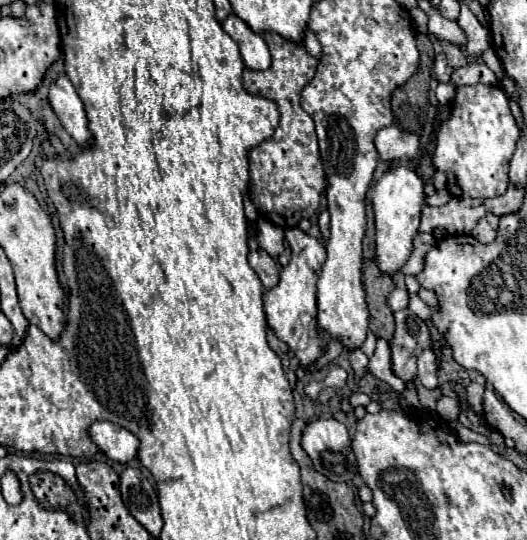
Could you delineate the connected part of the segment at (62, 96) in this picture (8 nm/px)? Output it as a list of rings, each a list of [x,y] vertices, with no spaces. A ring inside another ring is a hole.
[[[59,76],[49,90],[49,102],[53,112],[63,122],[65,130],[73,136],[73,140],[81,148],[89,148],[93,144],[93,136],[89,132],[89,120],[83,110],[83,102],[77,96],[71,80],[67,76]]]

